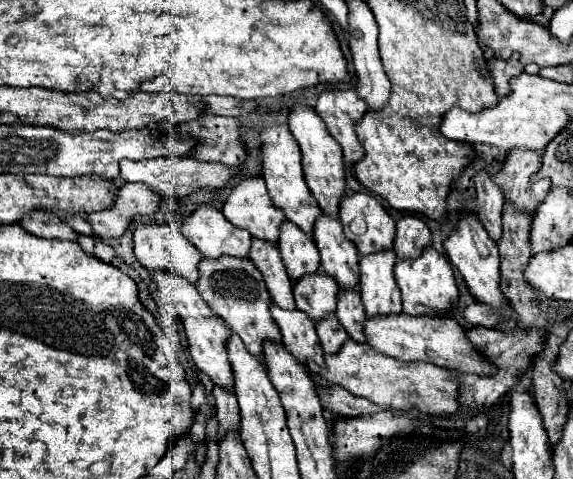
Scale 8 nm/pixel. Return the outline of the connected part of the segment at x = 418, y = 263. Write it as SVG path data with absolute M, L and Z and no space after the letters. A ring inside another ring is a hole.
M425 247L425 251L417 259L397 261L393 271L403 297L403 313L407 315L441 315L449 311L459 299L453 269L447 257L433 247Z

